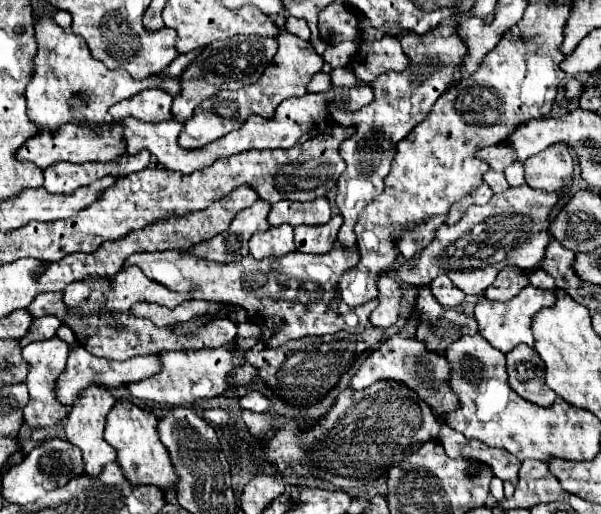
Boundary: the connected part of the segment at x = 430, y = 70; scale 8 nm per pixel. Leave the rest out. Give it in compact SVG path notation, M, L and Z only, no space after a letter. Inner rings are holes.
M454 17L444 19L438 27L424 35L402 31L400 39L406 55L410 57L410 67L406 67L402 73L388 71L386 75L380 75L376 81L372 81L370 85L374 87L374 101L368 107L362 107L360 111L334 111L336 123L356 127L356 133L346 139L346 143L342 143L342 157L346 159L348 167L342 173L342 179L338 179L336 195L336 207L344 217L344 225L338 233L338 243L344 249L356 247L354 225L358 221L358 215L384 190L384 179L390 171L396 143L404 139L414 125L426 119L430 107L448 89L446 83L450 83L450 75L454 75L454 67L458 67L458 59L462 59L462 51L466 51L458 39Z

